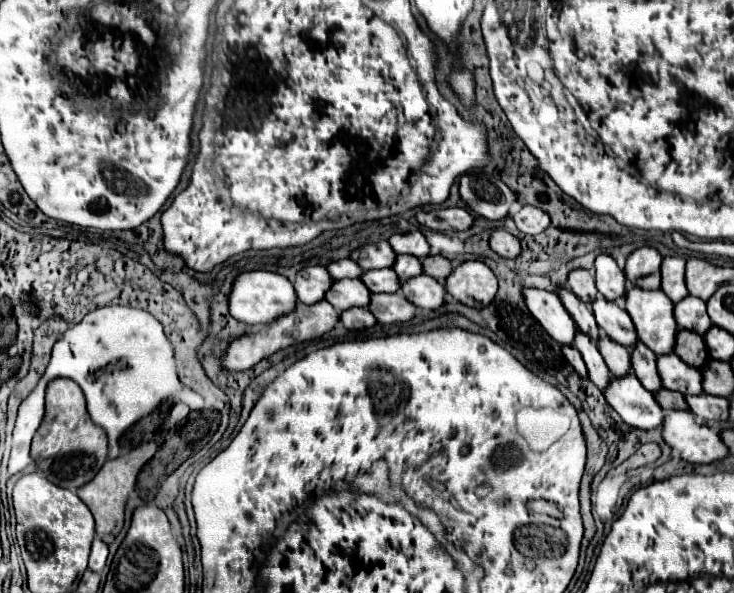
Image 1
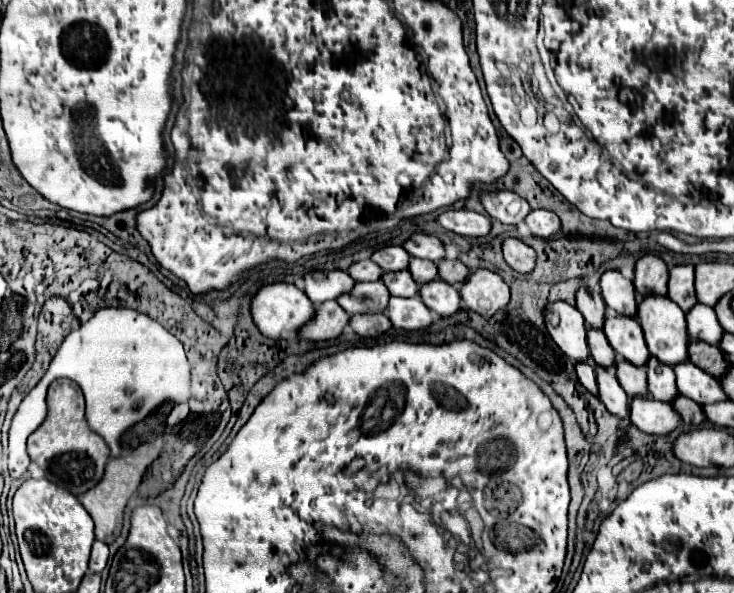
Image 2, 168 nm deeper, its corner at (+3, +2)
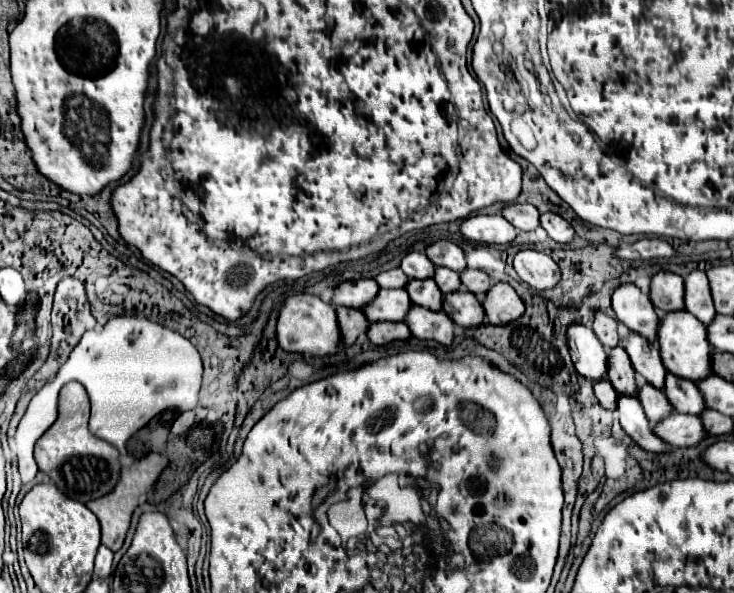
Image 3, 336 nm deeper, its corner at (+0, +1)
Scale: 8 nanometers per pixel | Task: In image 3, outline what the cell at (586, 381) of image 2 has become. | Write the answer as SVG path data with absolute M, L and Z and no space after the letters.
M601 379L601 381L595 383L595 395L597 395L599 403L601 403L605 409L615 411L615 407L617 407L617 397L619 397L619 395L617 395L617 391L613 389L613 385L609 385L607 379Z

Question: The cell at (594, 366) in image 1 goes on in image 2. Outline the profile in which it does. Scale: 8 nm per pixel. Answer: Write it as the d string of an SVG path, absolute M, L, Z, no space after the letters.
M594 364L596 382L598 382L598 398L604 402L608 412L628 418L628 396L616 380L616 374L606 372L606 368L598 368Z

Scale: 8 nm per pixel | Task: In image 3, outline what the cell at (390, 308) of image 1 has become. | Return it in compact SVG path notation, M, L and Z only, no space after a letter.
M413 305L405 323L409 325L413 337L437 341L441 345L451 345L455 339L453 321L445 311L431 311L419 305Z

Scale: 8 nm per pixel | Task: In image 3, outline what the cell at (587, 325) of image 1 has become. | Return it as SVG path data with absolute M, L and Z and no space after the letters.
M615 347L609 353L609 375L607 379L613 383L617 393L625 395L637 395L637 375L635 369L625 353L625 349Z

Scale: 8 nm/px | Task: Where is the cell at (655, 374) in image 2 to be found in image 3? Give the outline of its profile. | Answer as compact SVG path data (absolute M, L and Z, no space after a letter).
M667 373L665 393L667 393L667 397L673 403L673 407L675 407L677 413L701 415L707 409L703 393L697 387L697 383L685 381L681 377L673 377L673 373Z

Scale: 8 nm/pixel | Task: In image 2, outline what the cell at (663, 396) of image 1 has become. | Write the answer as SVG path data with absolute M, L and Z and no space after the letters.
M676 396L672 402L672 408L674 410L678 410L680 412L680 416L682 416L682 422L684 424L694 424L694 426L698 426L698 424L702 424L704 422L704 412L702 412L702 406L698 406L698 404L694 404L690 398L684 398L684 396Z

